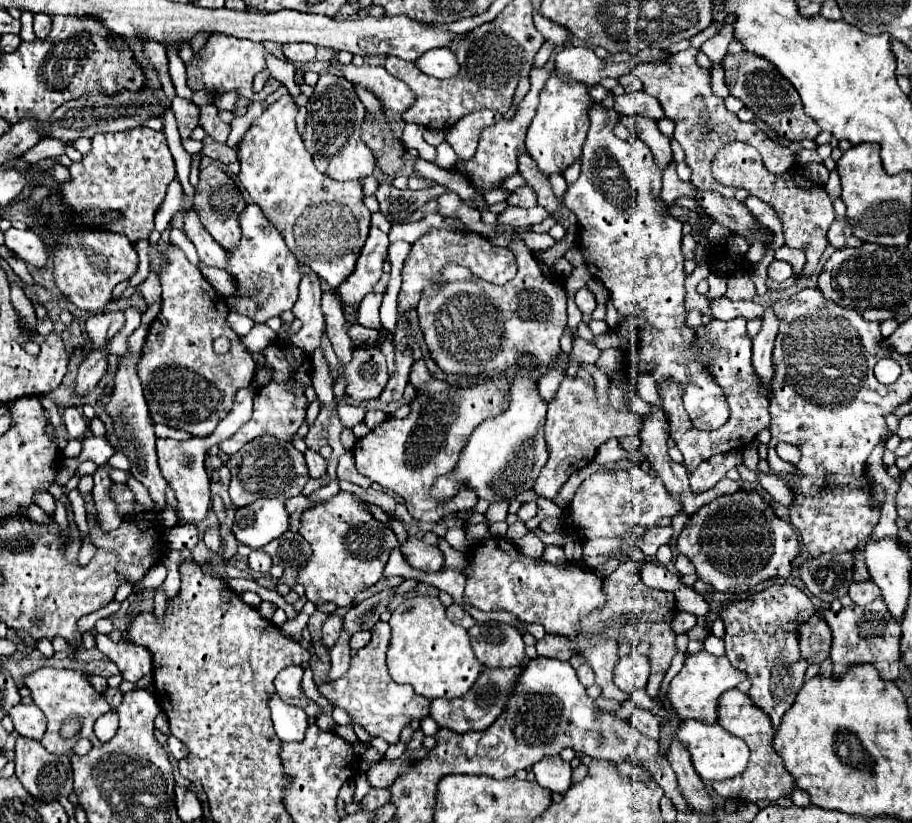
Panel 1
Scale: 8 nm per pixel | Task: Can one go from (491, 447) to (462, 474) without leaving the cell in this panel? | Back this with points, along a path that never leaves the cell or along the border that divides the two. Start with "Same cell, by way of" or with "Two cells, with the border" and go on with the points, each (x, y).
Same cell, by way of (475, 457)

